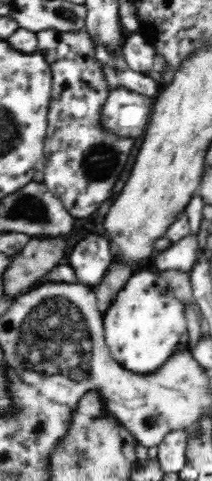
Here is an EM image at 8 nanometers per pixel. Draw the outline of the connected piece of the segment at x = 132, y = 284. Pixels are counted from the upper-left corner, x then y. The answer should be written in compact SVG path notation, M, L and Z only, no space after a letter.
M140 270L130 276L103 315L103 330L114 362L134 374L156 373L165 367L170 357L191 350L185 305L157 270Z

